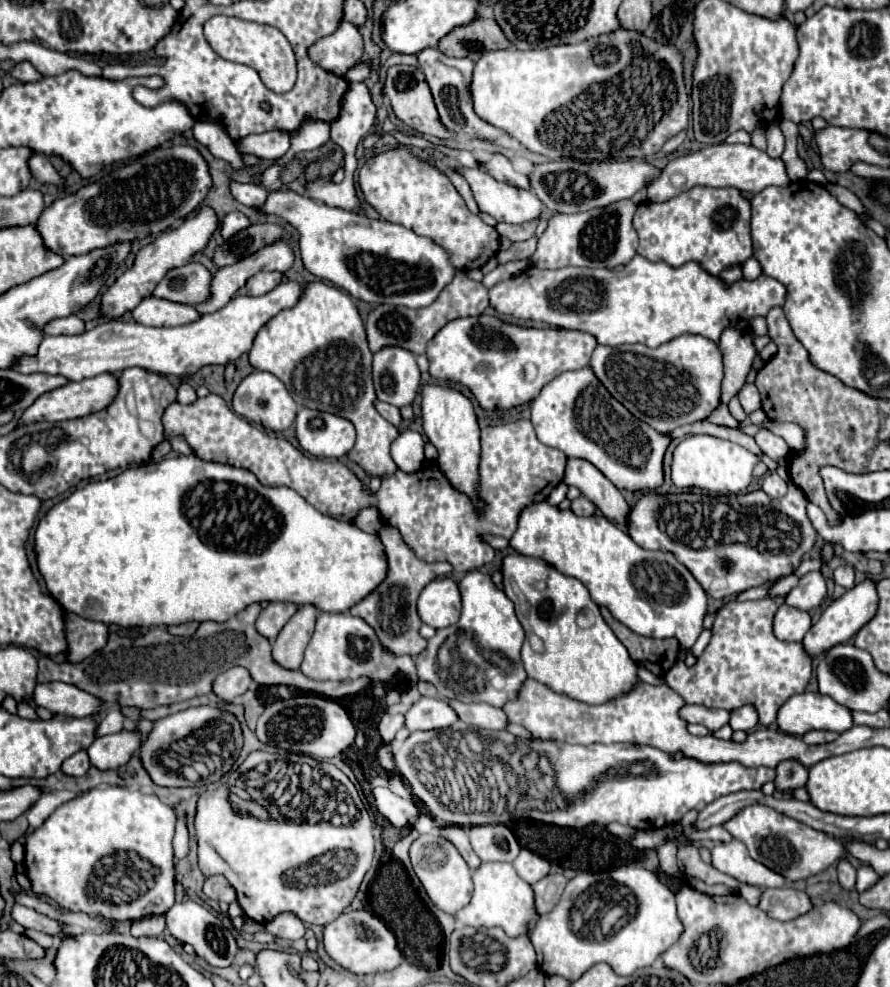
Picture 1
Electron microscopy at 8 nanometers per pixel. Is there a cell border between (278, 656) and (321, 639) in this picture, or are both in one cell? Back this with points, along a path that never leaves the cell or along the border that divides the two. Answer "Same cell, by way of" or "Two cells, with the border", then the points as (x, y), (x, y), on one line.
Two cells, with the border (300, 670), (305, 649), (307, 648), (307, 645), (311, 640), (311, 635), (315, 630), (318, 612)

